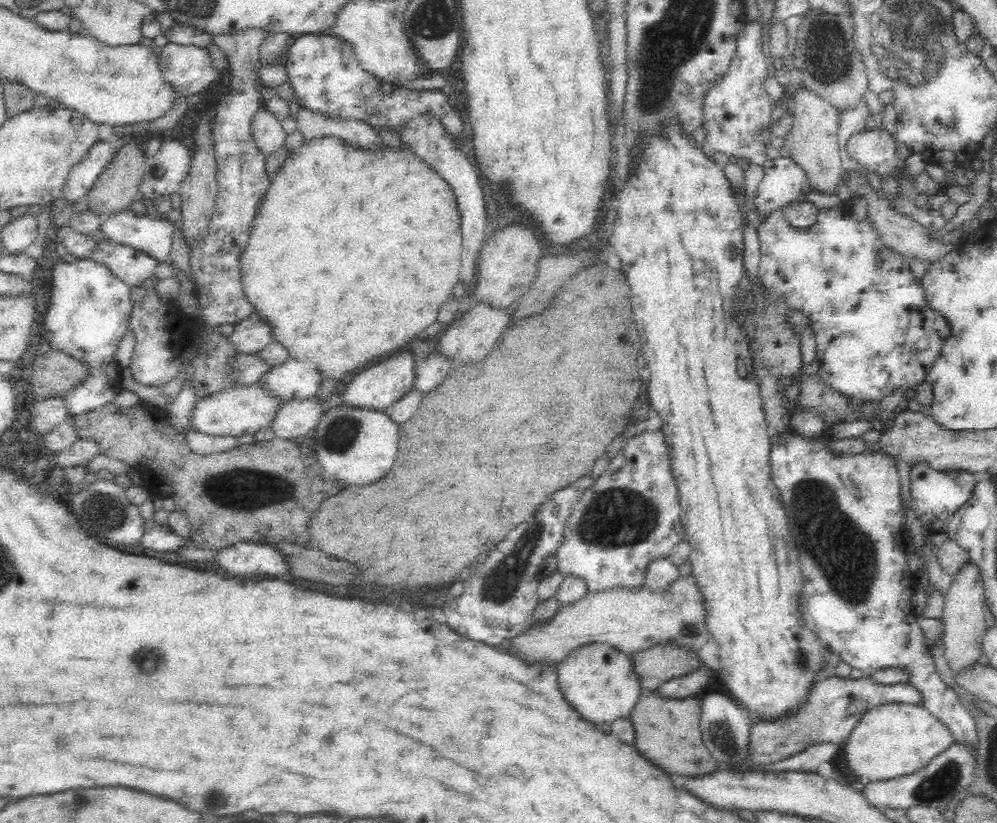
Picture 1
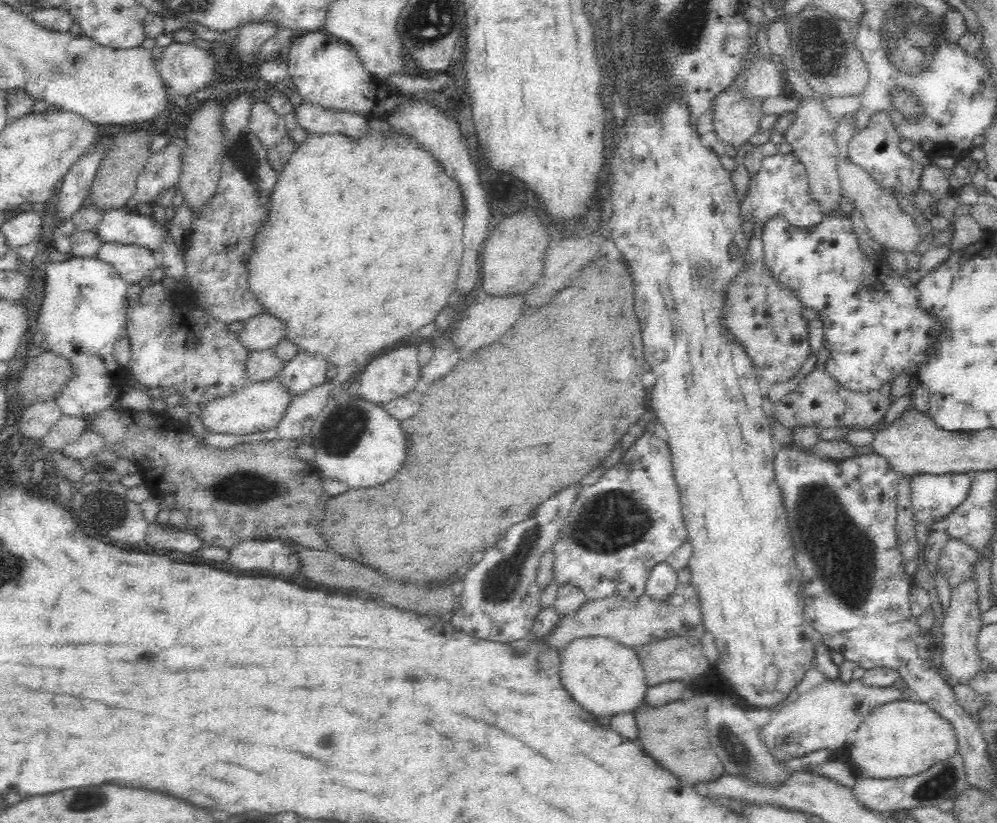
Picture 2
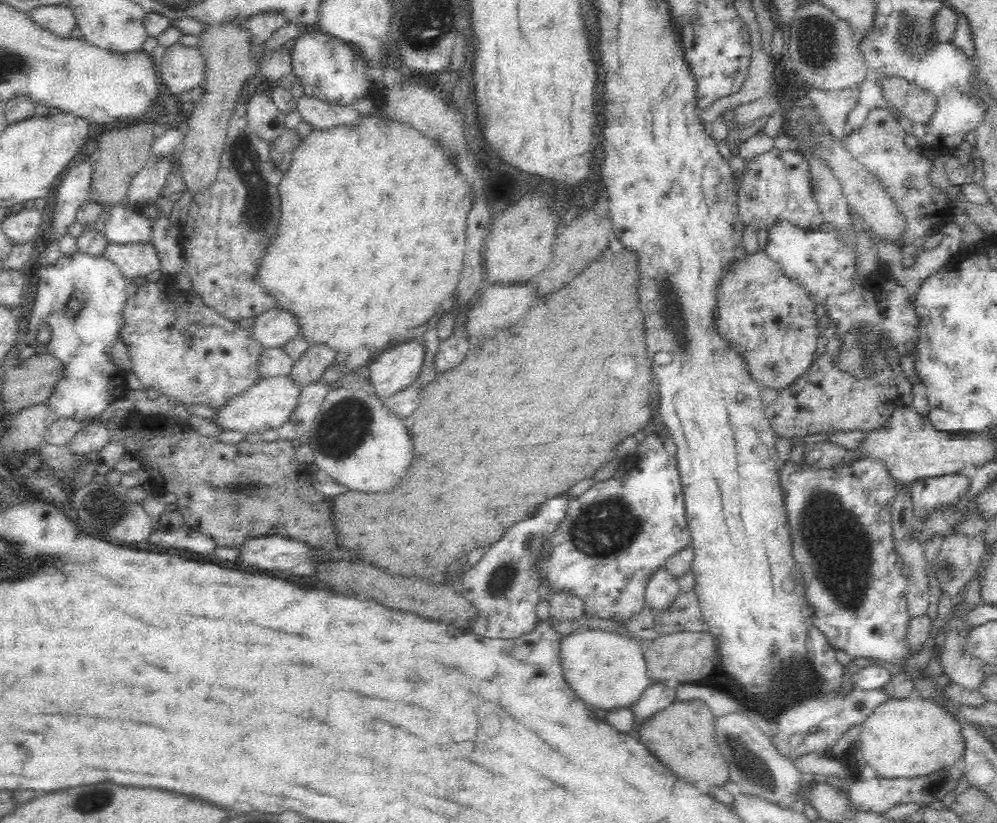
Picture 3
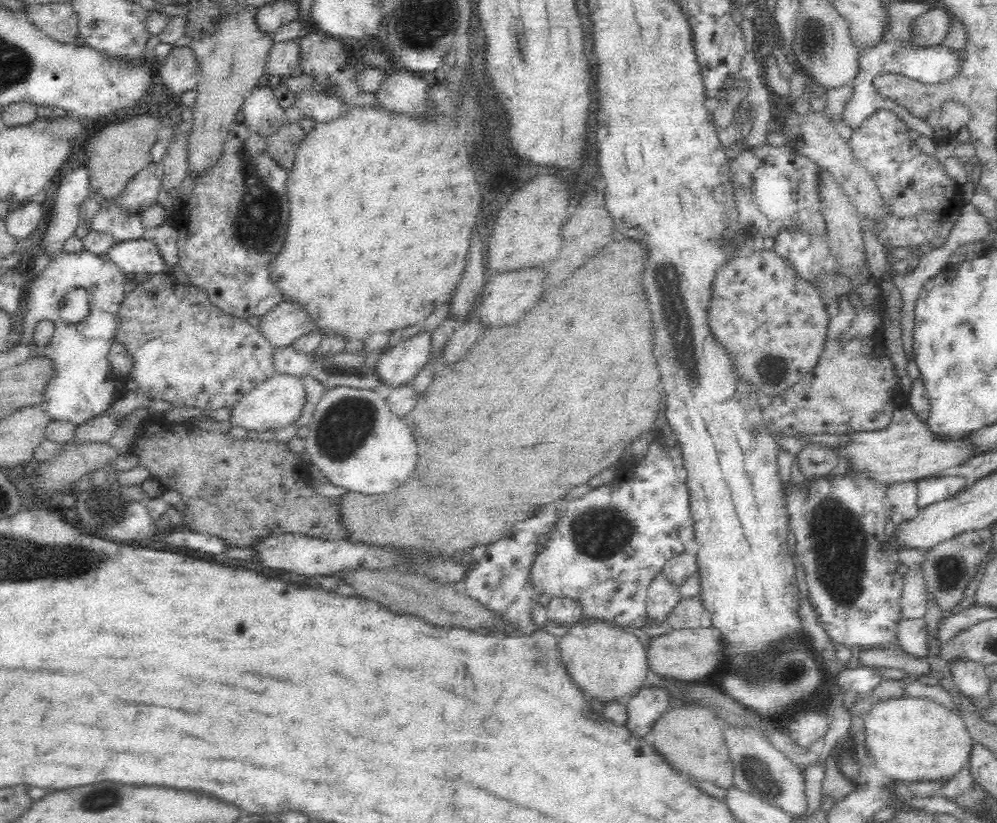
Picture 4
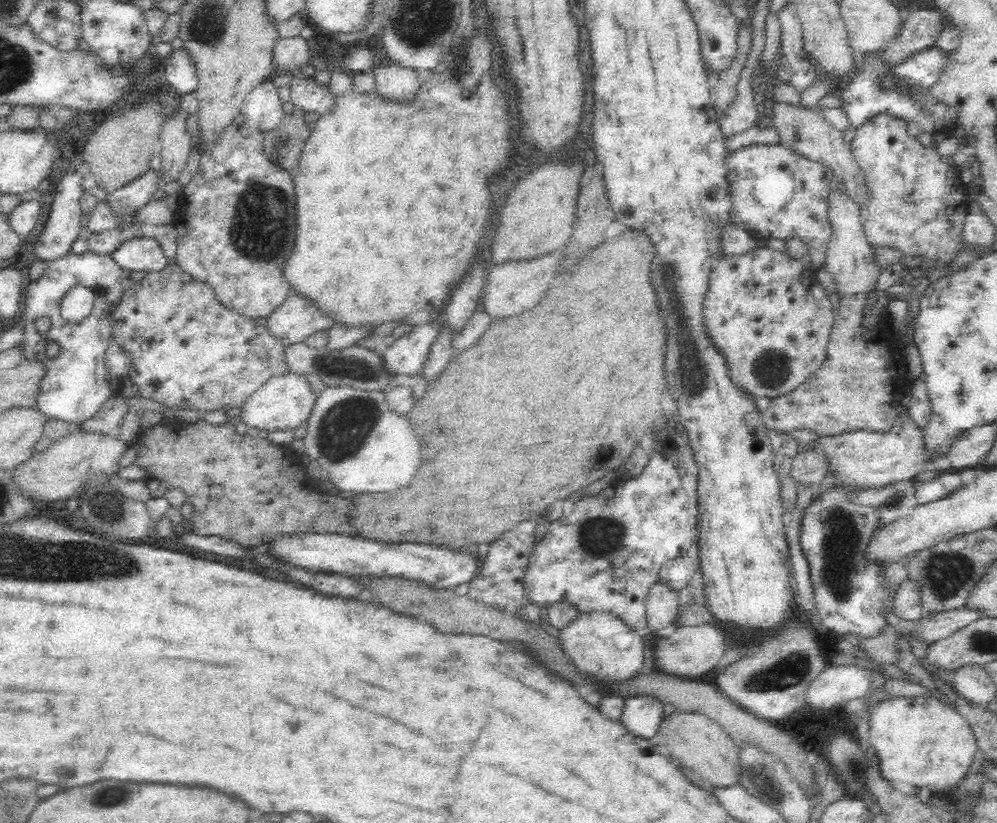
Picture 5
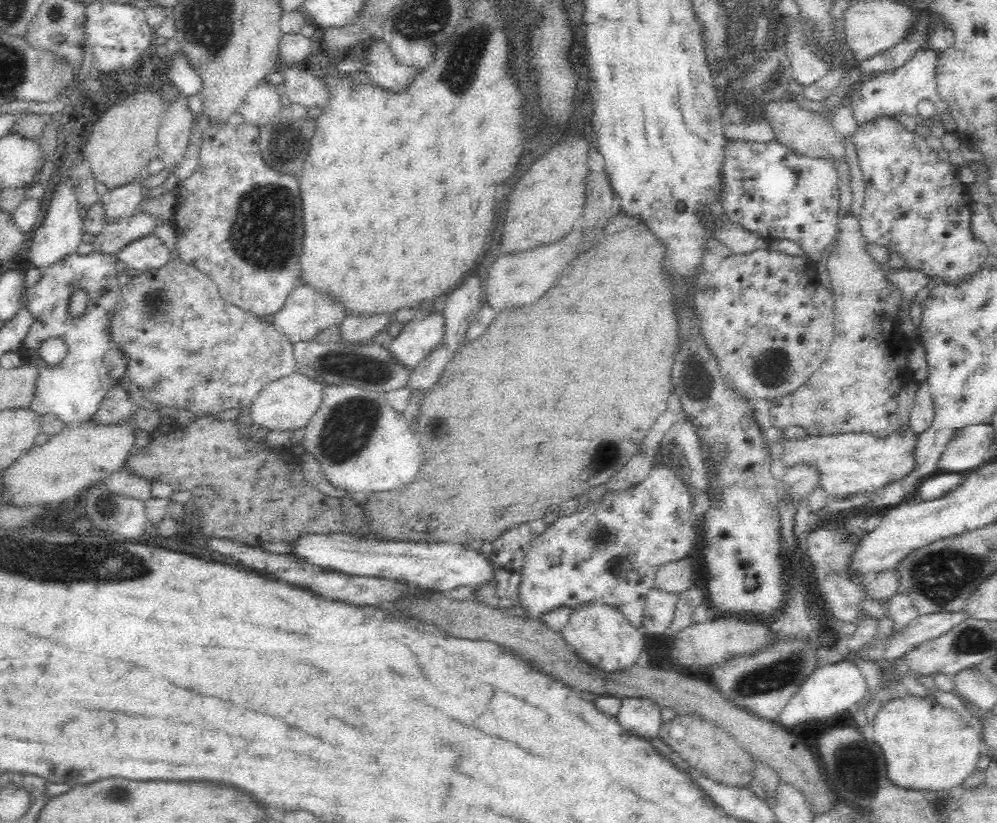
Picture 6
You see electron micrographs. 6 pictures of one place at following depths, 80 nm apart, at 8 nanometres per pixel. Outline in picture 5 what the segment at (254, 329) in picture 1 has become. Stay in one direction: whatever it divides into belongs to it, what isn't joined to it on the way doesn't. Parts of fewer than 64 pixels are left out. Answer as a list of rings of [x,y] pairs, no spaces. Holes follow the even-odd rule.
[[[298,290],[290,292],[282,306],[267,318],[270,333],[286,345],[304,342],[314,333],[330,331],[337,323],[332,311]]]

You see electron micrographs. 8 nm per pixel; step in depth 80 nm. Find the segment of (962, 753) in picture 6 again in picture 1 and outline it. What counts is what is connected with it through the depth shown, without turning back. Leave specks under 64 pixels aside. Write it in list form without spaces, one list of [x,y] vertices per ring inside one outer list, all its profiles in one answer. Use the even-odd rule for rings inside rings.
[[[892,702],[871,708],[844,742],[844,760],[852,775],[863,781],[891,780],[922,771],[955,740],[950,728],[921,702]]]

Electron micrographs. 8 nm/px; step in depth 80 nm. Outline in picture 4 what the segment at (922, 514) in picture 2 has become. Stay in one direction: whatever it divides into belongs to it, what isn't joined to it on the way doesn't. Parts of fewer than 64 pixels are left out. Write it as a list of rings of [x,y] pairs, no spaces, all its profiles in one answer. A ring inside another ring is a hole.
[[[963,476],[930,477],[917,480],[917,505],[922,508],[928,504],[956,496],[966,487]]]

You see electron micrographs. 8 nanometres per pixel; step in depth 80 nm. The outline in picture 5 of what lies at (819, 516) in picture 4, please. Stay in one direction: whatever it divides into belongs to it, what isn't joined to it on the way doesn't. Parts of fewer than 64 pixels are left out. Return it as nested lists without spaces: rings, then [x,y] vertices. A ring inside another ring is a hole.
[[[834,489],[833,491],[828,490],[819,500],[813,501],[808,508],[808,512],[805,514],[803,520],[803,527],[801,530],[801,547],[803,548],[804,554],[808,559],[810,565],[810,575],[812,576],[812,583],[814,585],[815,590],[815,605],[819,614],[819,619],[821,624],[828,630],[834,631],[838,635],[842,635],[844,633],[848,633],[851,631],[852,633],[857,633],[860,638],[862,637],[870,637],[872,634],[876,634],[880,628],[882,628],[882,624],[884,624],[885,620],[878,615],[878,610],[882,610],[882,608],[890,609],[890,597],[886,597],[884,593],[882,593],[882,589],[880,589],[880,582],[882,581],[882,568],[876,567],[874,565],[866,565],[864,563],[864,559],[860,559],[862,556],[862,552],[864,552],[864,548],[866,548],[866,544],[868,544],[868,540],[870,540],[870,536],[874,534],[874,530],[876,530],[879,525],[875,522],[874,512],[875,506],[873,505],[856,505],[851,501],[852,493],[844,493],[844,491],[838,491],[838,489]]]

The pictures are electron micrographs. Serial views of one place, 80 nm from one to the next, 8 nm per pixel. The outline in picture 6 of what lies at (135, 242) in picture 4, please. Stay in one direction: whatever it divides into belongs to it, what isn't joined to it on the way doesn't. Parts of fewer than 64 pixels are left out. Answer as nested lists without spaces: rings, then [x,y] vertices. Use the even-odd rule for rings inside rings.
[[[154,234],[131,242],[115,257],[136,270],[146,270],[160,268],[170,260],[172,254],[173,251],[169,246],[166,246],[166,243]]]

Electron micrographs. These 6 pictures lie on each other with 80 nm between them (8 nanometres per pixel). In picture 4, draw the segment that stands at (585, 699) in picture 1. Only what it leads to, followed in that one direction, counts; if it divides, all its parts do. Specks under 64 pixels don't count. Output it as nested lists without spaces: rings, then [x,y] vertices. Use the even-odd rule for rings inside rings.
[[[600,616],[580,618],[568,626],[568,631],[558,639],[558,651],[561,663],[572,680],[582,689],[591,693],[592,697],[604,700],[626,699],[637,692],[640,684],[649,677],[647,674],[647,651],[640,643],[638,636],[622,630],[620,624],[612,620],[604,620]]]

